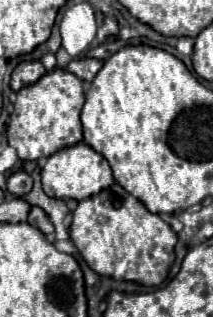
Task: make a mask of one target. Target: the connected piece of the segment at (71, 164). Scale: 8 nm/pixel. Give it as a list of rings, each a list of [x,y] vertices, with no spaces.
[[[83,142],[69,146],[69,148],[63,148],[63,150],[55,152],[53,156],[49,156],[47,164],[41,170],[41,178],[43,178],[45,194],[51,198],[59,198],[59,200],[67,200],[67,198],[85,200],[85,198],[95,196],[101,190],[109,188],[111,184],[115,184],[109,162]]]

